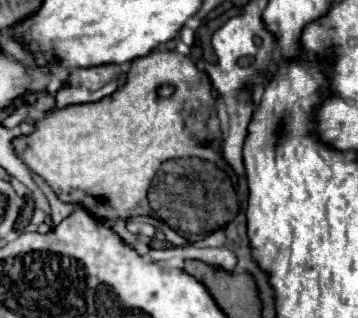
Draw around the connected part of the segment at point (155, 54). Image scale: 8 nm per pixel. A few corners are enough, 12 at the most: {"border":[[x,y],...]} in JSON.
{"border":[[176,51],[48,113],[28,169],[98,219],[148,215],[158,167],[222,135],[212,81]]}

